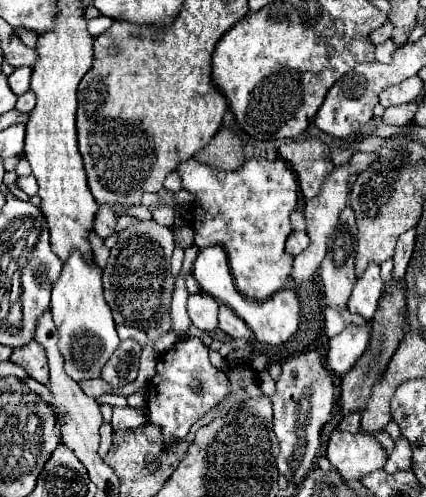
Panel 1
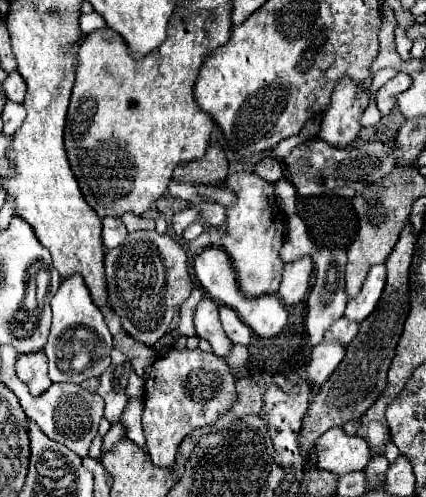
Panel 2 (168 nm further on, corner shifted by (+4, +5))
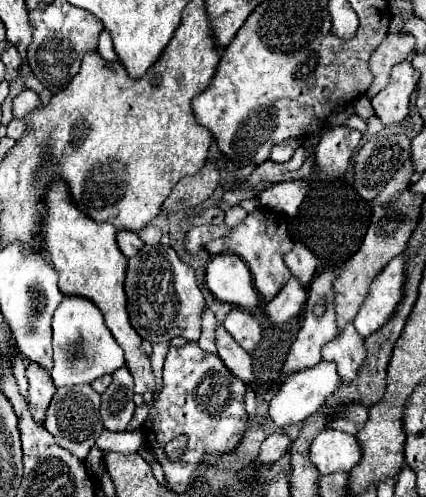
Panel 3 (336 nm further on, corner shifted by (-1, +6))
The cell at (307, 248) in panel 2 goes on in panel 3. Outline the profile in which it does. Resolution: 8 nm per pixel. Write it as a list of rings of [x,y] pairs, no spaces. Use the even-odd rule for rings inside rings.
[[[294,241],[294,249],[284,257],[288,269],[292,271],[294,277],[298,277],[300,281],[304,281],[304,285],[308,285],[312,281],[312,277],[316,275],[316,267],[318,267],[318,257],[304,247],[304,243]]]

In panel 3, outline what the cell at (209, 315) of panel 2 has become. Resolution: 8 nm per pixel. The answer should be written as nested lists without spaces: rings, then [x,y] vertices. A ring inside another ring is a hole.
[[[218,323],[216,327],[216,347],[218,347],[218,357],[224,361],[224,365],[246,385],[254,381],[252,375],[252,359],[250,353],[244,351],[234,337],[228,335],[228,331],[224,329],[222,323]]]

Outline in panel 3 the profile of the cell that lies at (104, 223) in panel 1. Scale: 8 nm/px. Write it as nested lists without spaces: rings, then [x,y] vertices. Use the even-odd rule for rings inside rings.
[[[118,231],[116,235],[116,241],[118,241],[118,247],[120,251],[126,255],[126,257],[132,257],[132,253],[138,253],[138,249],[142,249],[142,241],[136,233],[132,231]]]

